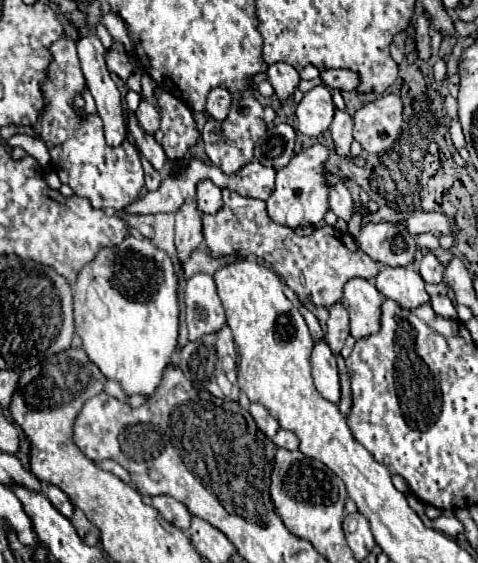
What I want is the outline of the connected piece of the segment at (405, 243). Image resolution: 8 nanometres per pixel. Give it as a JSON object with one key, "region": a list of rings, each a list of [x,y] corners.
{"region":[[[366,224],[356,236],[356,244],[372,260],[386,266],[408,266],[414,260],[416,242],[412,234],[394,224]]]}

